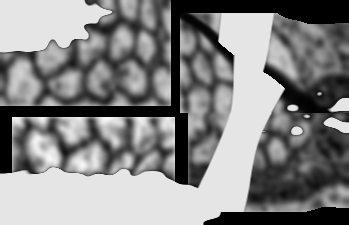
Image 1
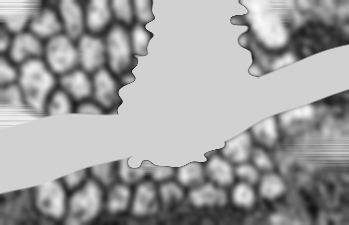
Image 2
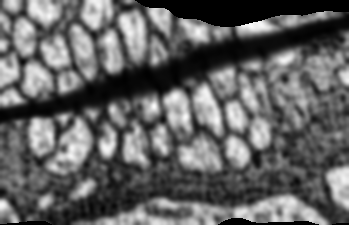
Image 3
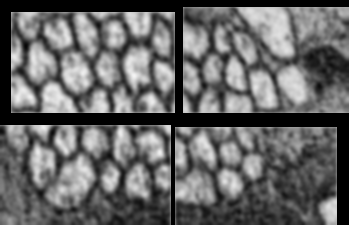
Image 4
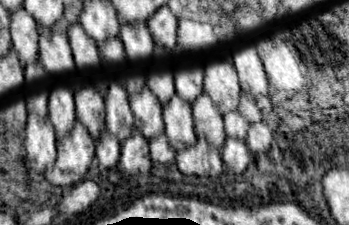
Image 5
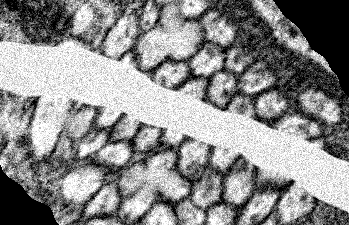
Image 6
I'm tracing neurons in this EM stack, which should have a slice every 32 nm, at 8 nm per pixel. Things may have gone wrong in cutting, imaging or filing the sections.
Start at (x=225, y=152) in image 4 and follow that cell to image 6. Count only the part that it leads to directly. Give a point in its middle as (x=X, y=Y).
(x=171, y=17)

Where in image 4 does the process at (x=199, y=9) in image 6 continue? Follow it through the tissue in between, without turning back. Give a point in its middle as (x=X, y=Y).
(x=231, y=183)

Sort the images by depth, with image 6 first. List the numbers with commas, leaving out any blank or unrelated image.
6, 2, 1, 5, 3, 4

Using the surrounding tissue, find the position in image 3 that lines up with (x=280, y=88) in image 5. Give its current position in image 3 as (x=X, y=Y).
(x=275, y=67)

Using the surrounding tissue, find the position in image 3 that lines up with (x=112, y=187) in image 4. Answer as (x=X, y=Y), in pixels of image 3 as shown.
(x=110, y=150)

